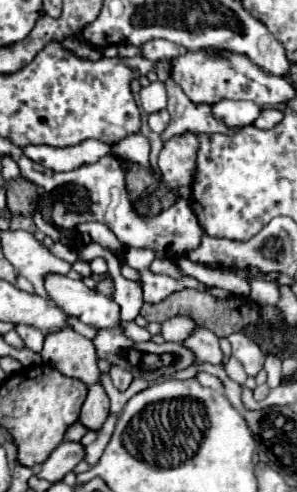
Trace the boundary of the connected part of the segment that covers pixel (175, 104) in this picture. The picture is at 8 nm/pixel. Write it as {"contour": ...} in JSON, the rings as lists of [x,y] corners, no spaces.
{"contour":[[[167,79],[165,87],[167,87],[167,95],[169,95],[171,123],[161,133],[163,141],[171,139],[173,135],[183,135],[187,131],[191,131],[191,133],[223,133],[223,135],[235,135],[241,131],[241,127],[227,127],[225,123],[219,123],[211,115],[209,105],[191,103],[173,79]]]}

